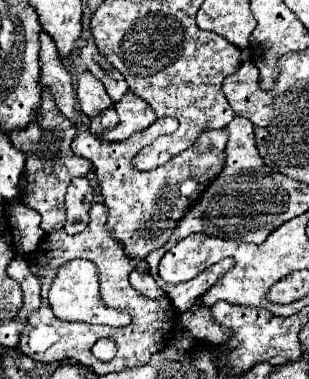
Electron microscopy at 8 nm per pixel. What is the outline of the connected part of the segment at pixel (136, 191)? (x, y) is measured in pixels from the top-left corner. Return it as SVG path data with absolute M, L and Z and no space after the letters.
M164 117L126 141L104 143L96 139L90 131L84 131L72 143L72 151L76 155L86 157L94 163L104 205L108 209L106 229L114 239L120 241L122 247L162 247L170 239L174 227L178 225L178 219L182 219L188 207L202 197L202 191L206 191L206 187L224 169L226 163L224 149L228 143L228 131L226 127L220 127L220 129L204 129L192 147L176 155L166 165L136 175L136 169L132 165L134 155L144 145L150 145L156 137L174 133L176 127L178 121L174 117Z

